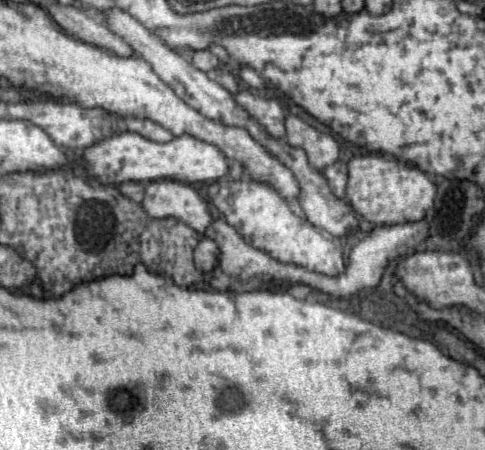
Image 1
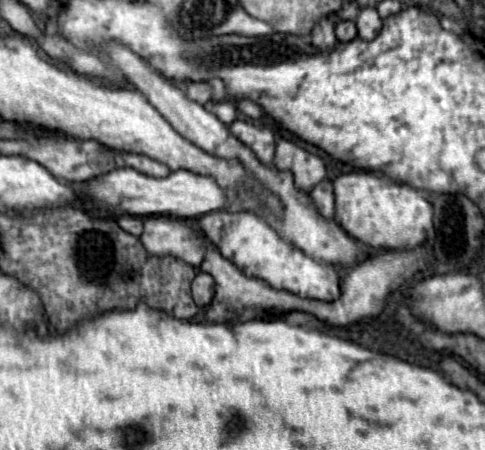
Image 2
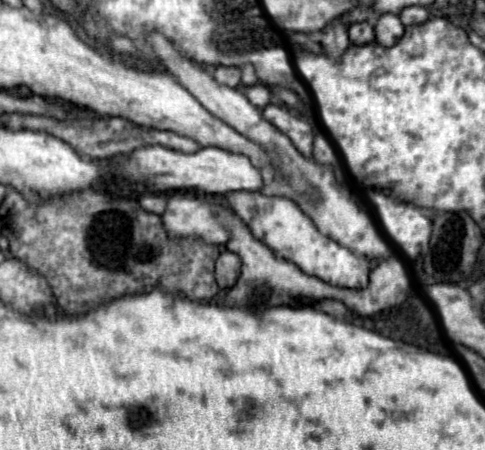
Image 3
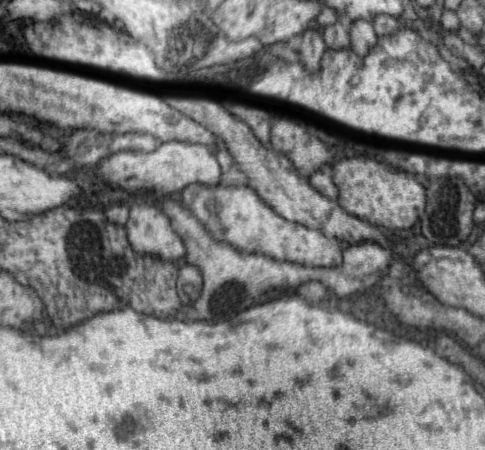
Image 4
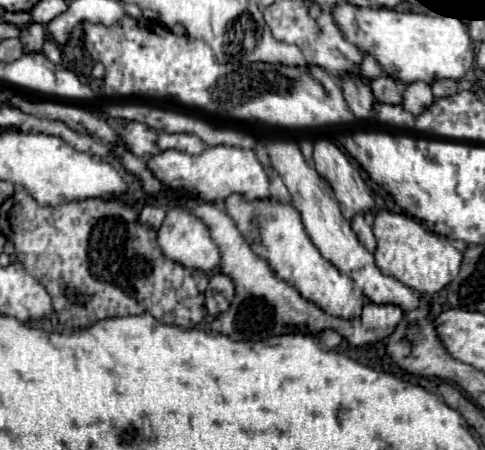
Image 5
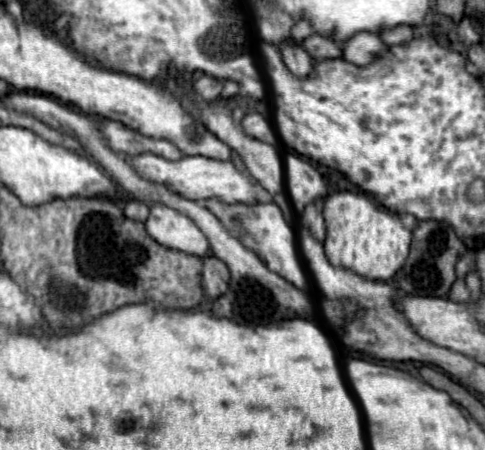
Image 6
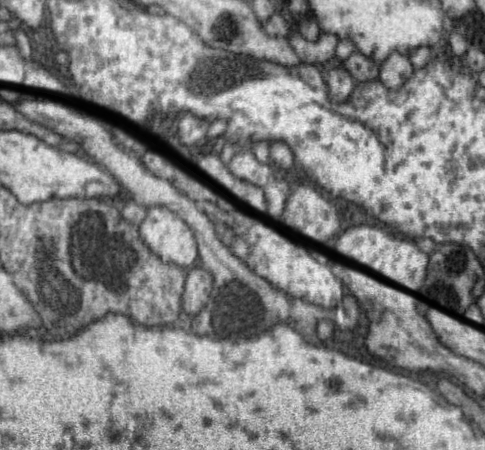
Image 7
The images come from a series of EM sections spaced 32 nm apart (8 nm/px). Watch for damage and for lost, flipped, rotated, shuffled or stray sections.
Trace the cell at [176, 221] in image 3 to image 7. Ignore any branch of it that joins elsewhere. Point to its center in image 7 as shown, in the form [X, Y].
[165, 235]

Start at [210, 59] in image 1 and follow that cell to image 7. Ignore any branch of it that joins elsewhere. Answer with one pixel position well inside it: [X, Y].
[193, 132]

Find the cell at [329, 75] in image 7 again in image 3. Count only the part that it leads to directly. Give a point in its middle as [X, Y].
[335, 41]

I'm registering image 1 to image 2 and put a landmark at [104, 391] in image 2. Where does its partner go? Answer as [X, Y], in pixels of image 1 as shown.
[99, 354]

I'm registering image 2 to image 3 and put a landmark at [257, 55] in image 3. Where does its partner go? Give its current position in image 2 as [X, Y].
[226, 72]

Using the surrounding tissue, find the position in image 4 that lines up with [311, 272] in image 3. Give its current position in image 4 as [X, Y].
[283, 258]

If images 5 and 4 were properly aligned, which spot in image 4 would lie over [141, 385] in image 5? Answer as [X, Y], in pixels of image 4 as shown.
[132, 378]

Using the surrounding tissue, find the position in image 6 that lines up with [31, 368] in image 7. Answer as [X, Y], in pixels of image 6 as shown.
[35, 366]

